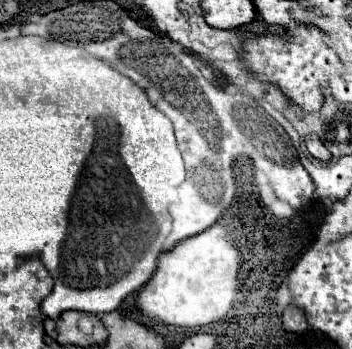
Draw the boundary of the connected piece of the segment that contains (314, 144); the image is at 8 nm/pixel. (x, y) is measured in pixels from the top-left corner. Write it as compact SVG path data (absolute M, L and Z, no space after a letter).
M306 138L306 148L308 148L308 152L314 156L314 158L318 158L318 160L330 160L332 156L330 156L330 152L326 150L326 146L320 142L320 138Z

